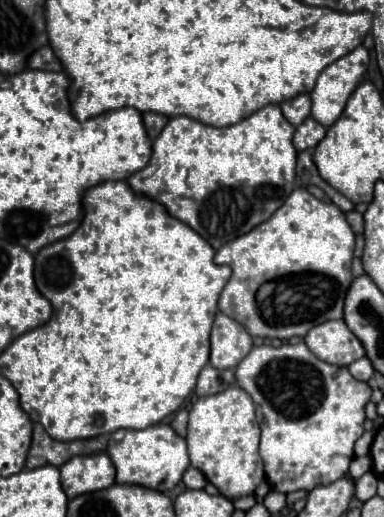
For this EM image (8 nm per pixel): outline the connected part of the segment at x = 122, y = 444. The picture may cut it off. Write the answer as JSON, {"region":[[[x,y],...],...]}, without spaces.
{"region":[[[155,424],[143,430],[117,430],[109,436],[107,454],[115,466],[117,484],[141,484],[151,490],[171,490],[189,466],[187,444],[169,424]]]}

